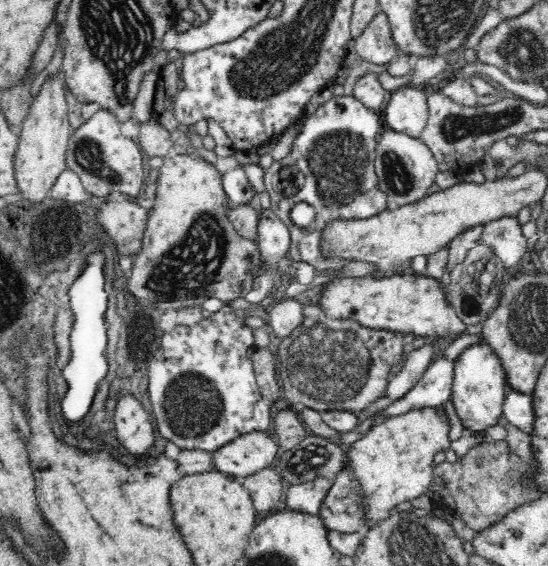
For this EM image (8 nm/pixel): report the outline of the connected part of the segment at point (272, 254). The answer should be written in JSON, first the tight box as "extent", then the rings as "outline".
{"extent":[244,208,292,304],"outline":[[[271,208],[260,211],[255,241],[263,266],[253,279],[252,291],[244,298],[250,303],[263,304],[272,287],[282,287],[292,272],[288,267],[290,232]]]}

